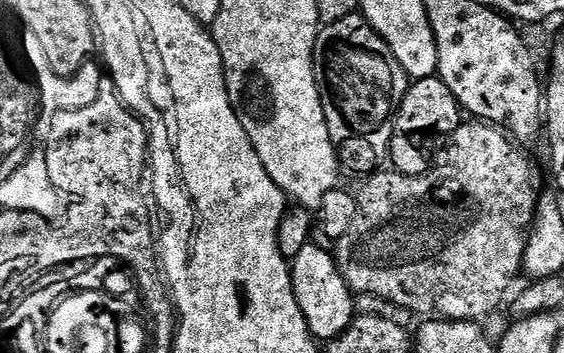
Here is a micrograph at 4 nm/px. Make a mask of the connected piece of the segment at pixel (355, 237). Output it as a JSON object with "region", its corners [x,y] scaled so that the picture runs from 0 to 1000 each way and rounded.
{"region":[[[819,346],[809,368],[794,385],[787,399],[785,416],[780,422],[778,439],[773,445],[771,462],[743,499],[715,499],[702,482],[670,482],[661,490],[645,513],[647,521],[640,533],[640,547],[631,547],[633,581],[629,584],[628,612],[621,623],[621,640],[615,646],[615,657],[606,671],[594,683],[594,734],[598,742],[598,759],[605,768],[605,785],[615,799],[621,827],[628,833],[638,833],[642,827],[647,839],[670,839],[676,850],[684,850],[690,861],[706,861],[711,873],[720,873],[725,884],[734,884],[736,892],[746,895],[745,901],[773,901],[778,907],[837,907],[840,912],[858,909],[858,895],[867,895],[881,870],[888,861],[888,847],[895,839],[895,824],[910,805],[910,790],[915,788],[917,771],[926,768],[927,759],[927,720],[931,717],[931,688],[938,671],[938,643],[945,637],[945,612],[952,601],[952,572],[956,564],[956,541],[952,544],[952,521],[945,513],[945,476],[938,467],[938,453],[924,431],[926,422],[918,416],[915,405],[890,365],[858,346]]]}

